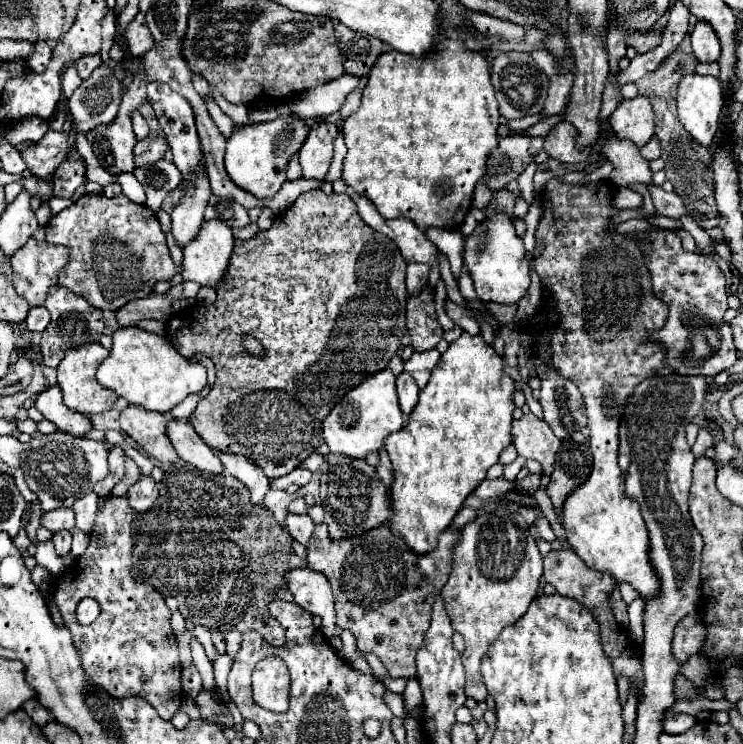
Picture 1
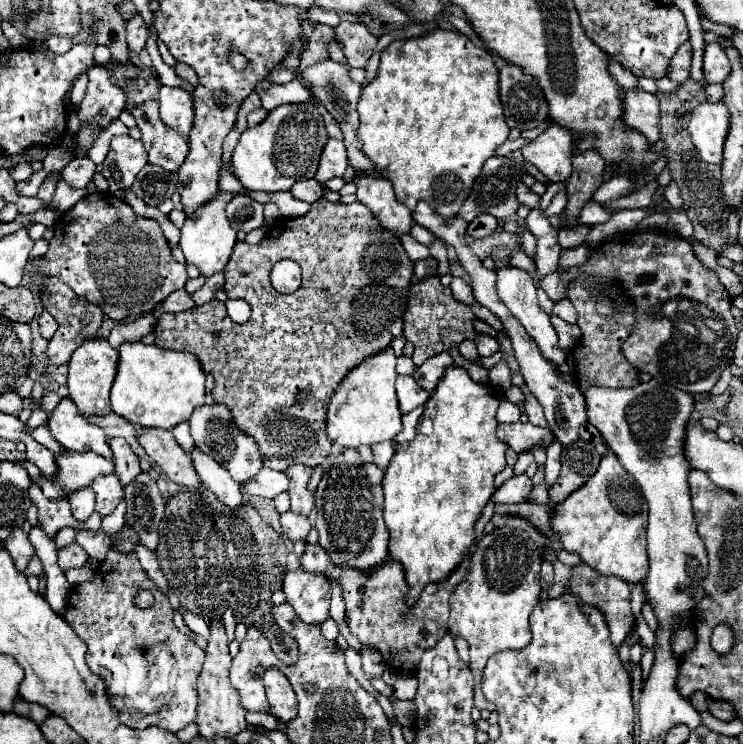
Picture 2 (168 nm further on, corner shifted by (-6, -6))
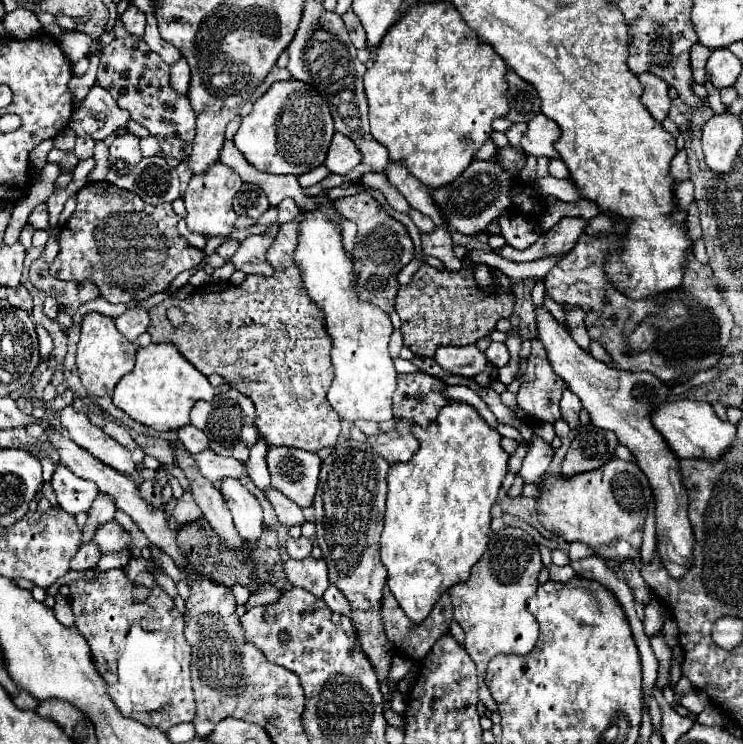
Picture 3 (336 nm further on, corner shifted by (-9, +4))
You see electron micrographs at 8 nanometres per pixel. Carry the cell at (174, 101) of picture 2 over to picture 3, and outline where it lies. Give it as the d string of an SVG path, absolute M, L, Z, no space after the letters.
M179 60L177 64L171 66L171 88L177 94L181 94L181 96L187 94L189 80L191 80L191 70L189 70L189 66L187 66L185 60Z

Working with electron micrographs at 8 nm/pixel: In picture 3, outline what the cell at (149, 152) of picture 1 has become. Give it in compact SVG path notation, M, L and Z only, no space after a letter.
M127 36L115 38L101 52L101 64L97 70L97 82L107 86L119 106L129 110L131 118L145 126L151 136L157 138L165 156L187 160L191 152L191 142L195 138L195 112L187 98L179 98L169 86L169 64L161 60L159 54L151 52L143 38Z

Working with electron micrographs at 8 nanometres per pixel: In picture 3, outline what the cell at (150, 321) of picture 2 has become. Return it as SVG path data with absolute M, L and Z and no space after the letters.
M131 308L125 310L119 318L115 318L115 326L117 330L131 342L137 340L139 334L143 334L149 326L149 314L141 308Z

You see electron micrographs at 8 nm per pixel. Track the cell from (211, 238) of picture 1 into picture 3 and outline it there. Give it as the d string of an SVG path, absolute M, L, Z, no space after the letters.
M217 162L207 174L203 176L193 176L189 180L189 186L183 194L183 200L185 200L185 206L187 206L187 226L191 232L197 232L201 234L203 238L227 238L233 228L235 228L235 220L237 220L237 214L233 210L233 196L239 192L239 188L243 186L243 180L231 170L227 168L225 164Z

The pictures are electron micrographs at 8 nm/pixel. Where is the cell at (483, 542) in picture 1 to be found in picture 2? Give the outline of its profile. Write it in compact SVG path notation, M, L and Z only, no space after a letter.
M510 526L496 528L492 534L484 534L482 540L476 544L476 550L470 558L470 564L466 568L464 578L454 588L450 596L450 618L448 618L448 632L452 636L462 636L470 646L470 670L474 674L474 706L480 710L494 712L496 706L488 702L480 690L482 670L488 662L488 658L502 650L520 650L526 648L532 640L528 618L538 604L540 594L540 564L542 564L542 552L540 548L530 540L530 536L524 530L514 530Z

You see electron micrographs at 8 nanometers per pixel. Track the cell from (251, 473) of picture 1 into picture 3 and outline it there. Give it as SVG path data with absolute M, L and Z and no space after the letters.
M223 390L211 402L199 400L191 410L191 424L209 436L209 448L219 456L233 456L239 462L249 458L249 450L257 444L259 430L255 426L255 406L237 390Z

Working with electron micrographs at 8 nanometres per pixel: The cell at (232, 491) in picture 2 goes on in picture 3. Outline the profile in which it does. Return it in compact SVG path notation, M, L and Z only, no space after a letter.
M221 478L221 494L233 514L241 538L257 540L263 528L263 512L257 498L235 478Z

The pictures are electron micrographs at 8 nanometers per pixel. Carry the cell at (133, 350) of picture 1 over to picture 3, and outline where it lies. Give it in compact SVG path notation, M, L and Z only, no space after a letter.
M163 342L137 350L135 368L125 374L113 390L113 404L127 412L133 420L165 432L189 424L189 410L193 404L197 400L211 400L213 396L213 386L207 376L187 362L173 344Z

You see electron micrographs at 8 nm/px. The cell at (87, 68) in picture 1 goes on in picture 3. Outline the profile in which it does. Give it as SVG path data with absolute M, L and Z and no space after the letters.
M93 84L87 98L71 116L71 130L77 136L91 136L93 140L105 140L117 128L123 128L129 120L127 110L119 108L111 92L99 84Z

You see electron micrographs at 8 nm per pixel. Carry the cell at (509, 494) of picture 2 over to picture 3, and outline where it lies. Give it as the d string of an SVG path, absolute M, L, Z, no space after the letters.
M533 438L529 442L529 450L527 456L523 460L523 468L519 470L519 476L523 478L523 482L539 482L541 476L545 474L549 462L553 458L553 450L549 444L545 444L541 438Z

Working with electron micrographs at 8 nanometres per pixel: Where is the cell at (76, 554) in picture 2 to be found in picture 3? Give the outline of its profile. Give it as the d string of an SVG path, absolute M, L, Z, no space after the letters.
M93 542L81 544L77 554L71 558L71 570L89 570L97 564L99 556L101 556L101 552Z

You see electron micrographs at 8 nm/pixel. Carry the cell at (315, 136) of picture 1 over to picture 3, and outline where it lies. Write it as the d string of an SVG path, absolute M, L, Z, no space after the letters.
M335 132L327 158L325 158L325 166L333 174L349 174L359 162L361 162L361 154L355 148L355 144L347 136Z

